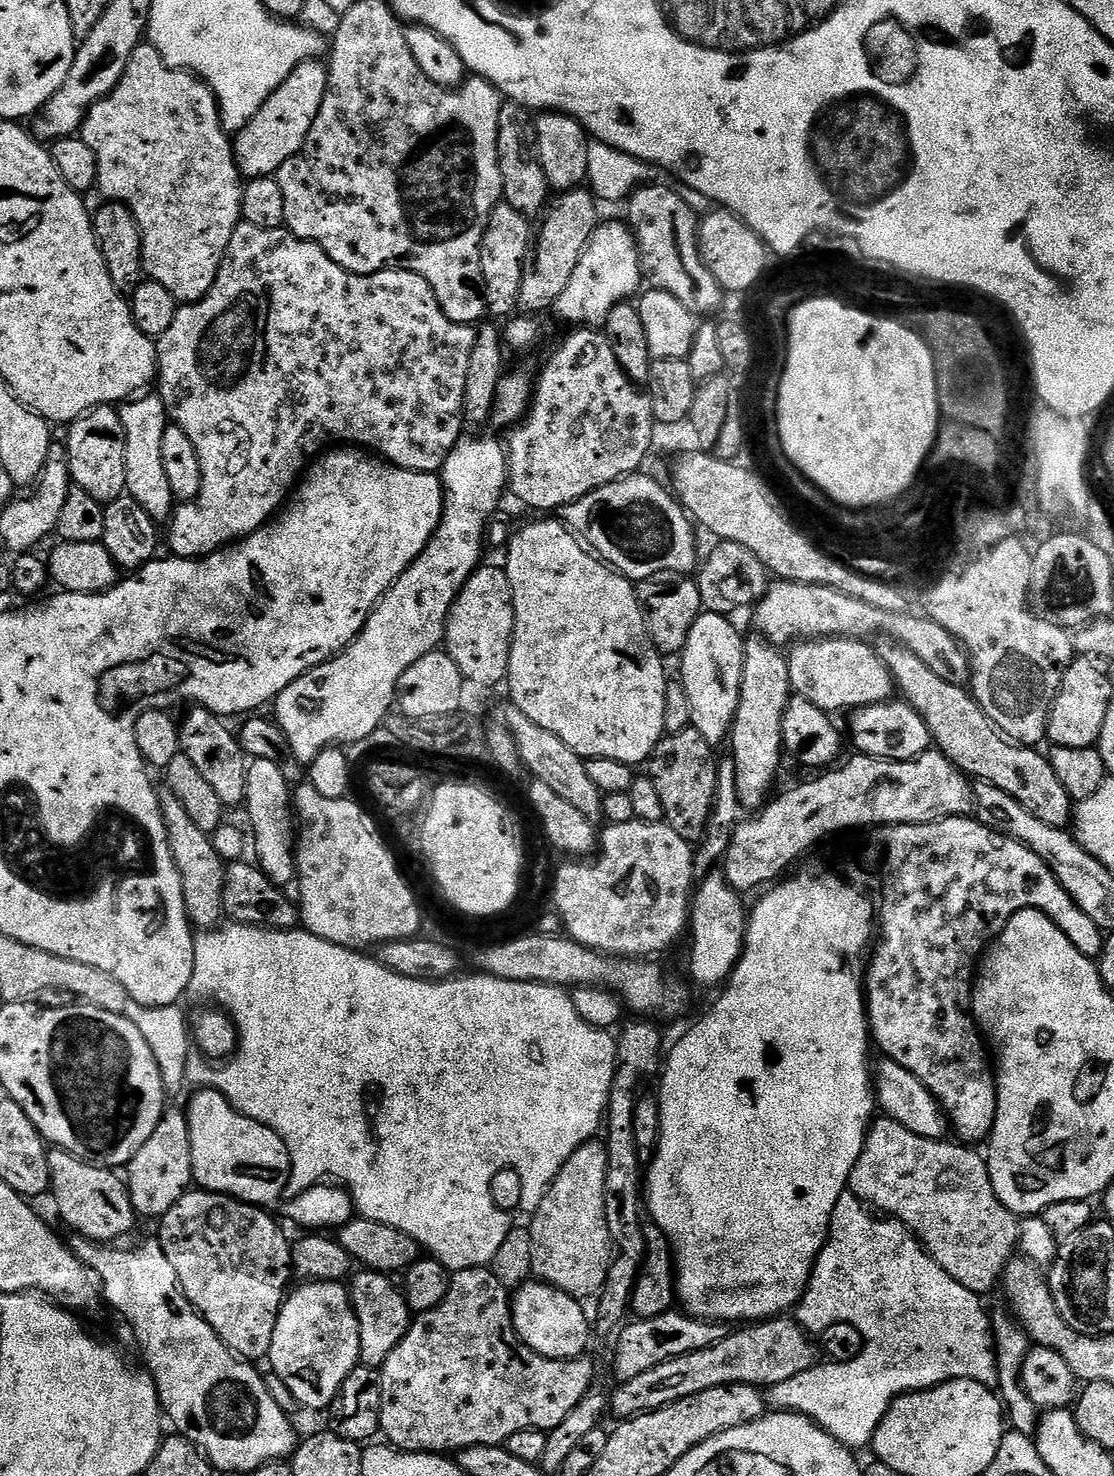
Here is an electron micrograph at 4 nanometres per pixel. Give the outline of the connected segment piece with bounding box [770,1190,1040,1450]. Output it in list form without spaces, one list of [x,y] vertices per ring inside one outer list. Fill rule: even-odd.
[[[845,1190],[838,1198],[838,1206],[834,1206],[832,1229],[828,1231],[828,1243],[824,1245],[824,1248],[820,1251],[820,1257],[816,1259],[816,1265],[812,1271],[808,1288],[804,1292],[800,1303],[794,1309],[794,1319],[801,1326],[812,1324],[813,1329],[811,1328],[811,1331],[816,1334],[824,1332],[828,1324],[837,1324],[838,1322],[846,1322],[847,1324],[858,1326],[858,1330],[864,1336],[864,1349],[862,1354],[858,1358],[854,1358],[854,1362],[849,1364],[824,1362],[817,1367],[806,1370],[802,1374],[796,1375],[795,1378],[786,1378],[786,1382],[776,1384],[771,1388],[771,1403],[773,1400],[776,1403],[773,1405],[777,1409],[798,1412],[800,1415],[810,1418],[822,1430],[829,1432],[838,1442],[842,1442],[853,1450],[859,1450],[859,1448],[867,1449],[871,1445],[874,1434],[878,1430],[886,1410],[890,1410],[890,1406],[900,1396],[905,1396],[908,1392],[924,1392],[927,1388],[937,1388],[939,1384],[945,1384],[951,1380],[973,1380],[987,1388],[998,1389],[1001,1401],[1006,1409],[1009,1425],[1015,1431],[1033,1435],[1039,1424],[1040,1409],[1026,1394],[1020,1381],[1022,1366],[1031,1351],[1032,1343],[1028,1338],[1028,1333],[1006,1312],[1005,1314],[1002,1312],[994,1313],[991,1320],[988,1317],[987,1310],[984,1309],[983,1302],[980,1300],[983,1299],[977,1293],[971,1292],[966,1286],[962,1286],[962,1282],[950,1278],[950,1274],[946,1274],[946,1270],[942,1270],[942,1266],[938,1266],[938,1262],[934,1262],[931,1254],[925,1250],[923,1244],[912,1235],[911,1230],[901,1220],[885,1218],[883,1215],[877,1214],[875,1211],[870,1210],[869,1205],[863,1204],[851,1190]]]

